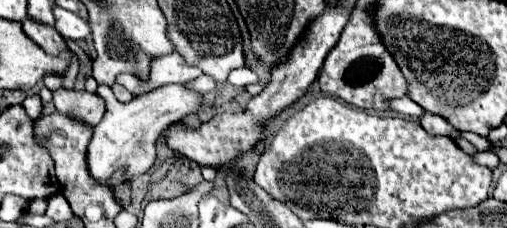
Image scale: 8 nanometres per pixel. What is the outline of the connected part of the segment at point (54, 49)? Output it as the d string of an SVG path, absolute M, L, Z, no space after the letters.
M25 18L23 32L49 54L59 54L65 48L65 40L59 36L59 32L53 26L45 26L41 22L33 22L31 18Z

